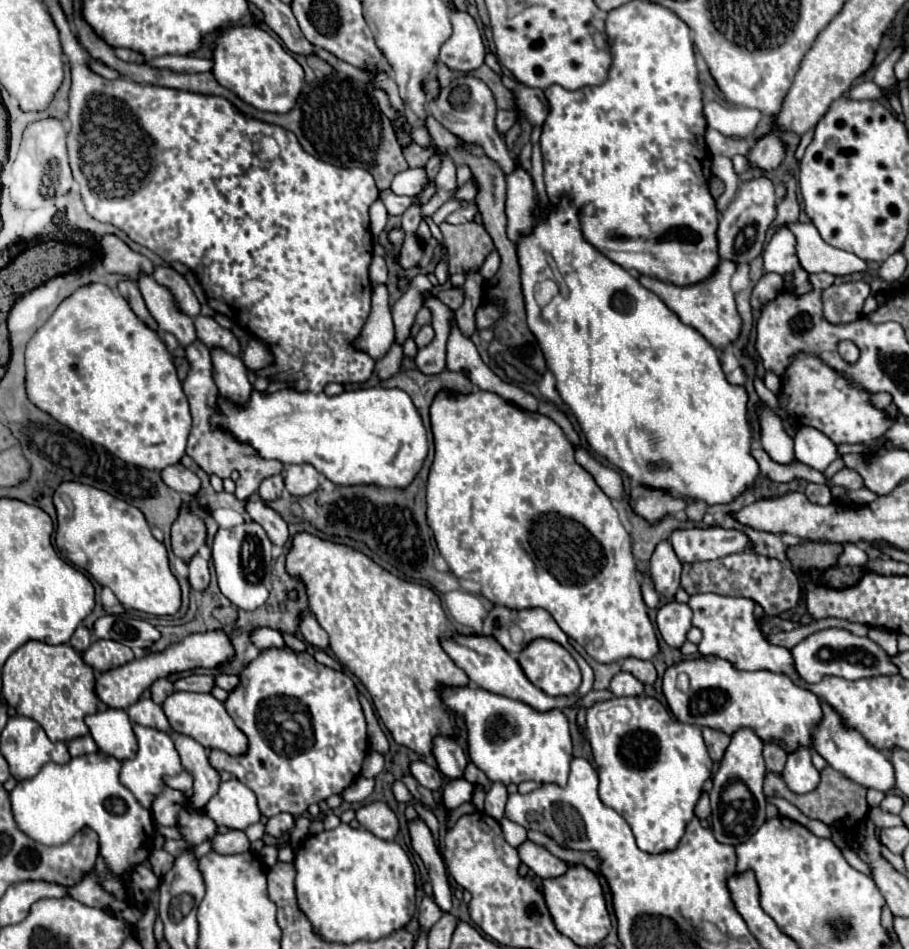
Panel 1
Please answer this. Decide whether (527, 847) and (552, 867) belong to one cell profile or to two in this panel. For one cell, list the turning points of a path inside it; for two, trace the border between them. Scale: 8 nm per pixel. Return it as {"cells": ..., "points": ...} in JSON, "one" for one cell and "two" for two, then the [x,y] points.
{"cells":"one","points":[[534,863]]}

